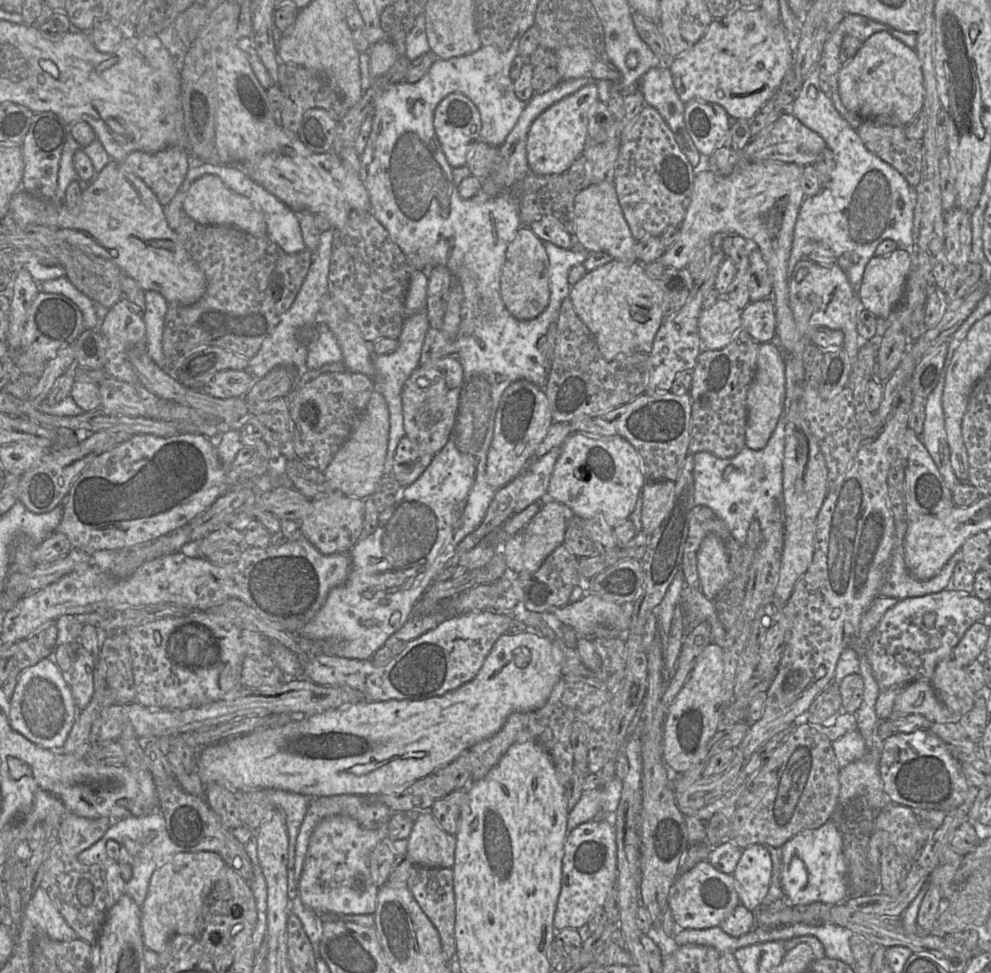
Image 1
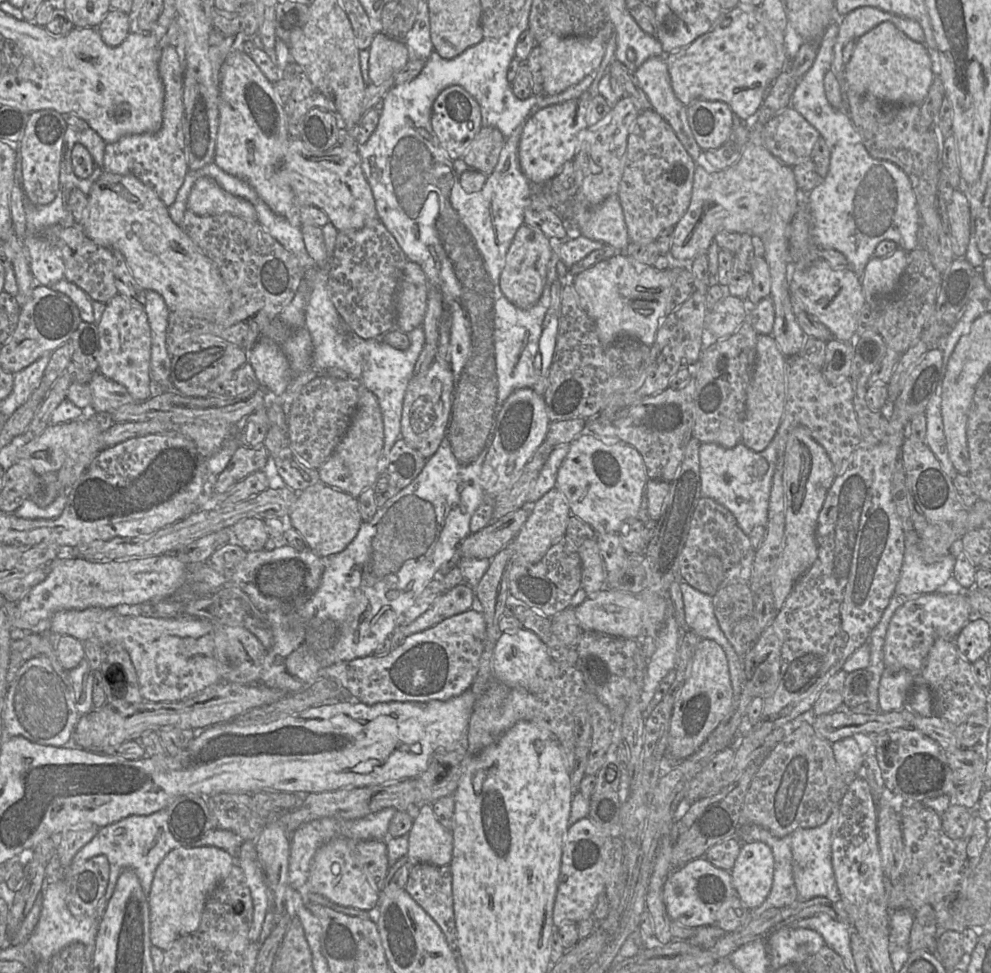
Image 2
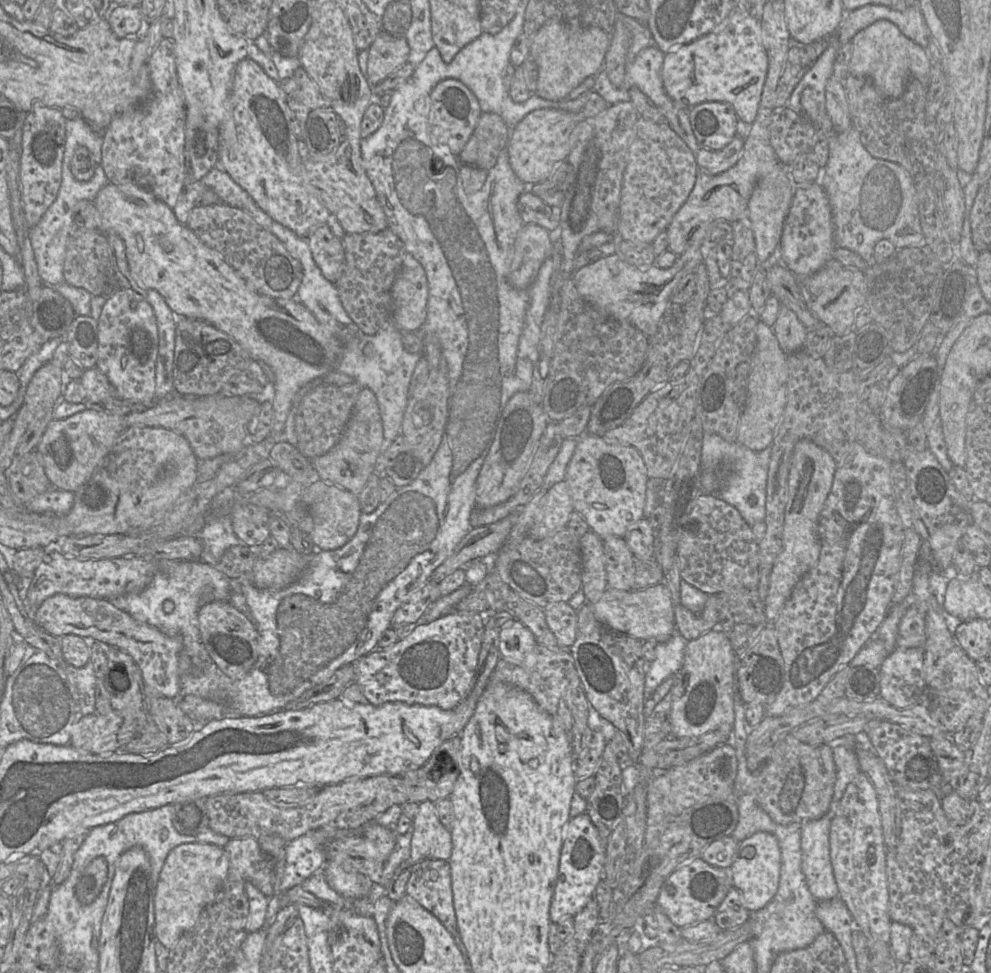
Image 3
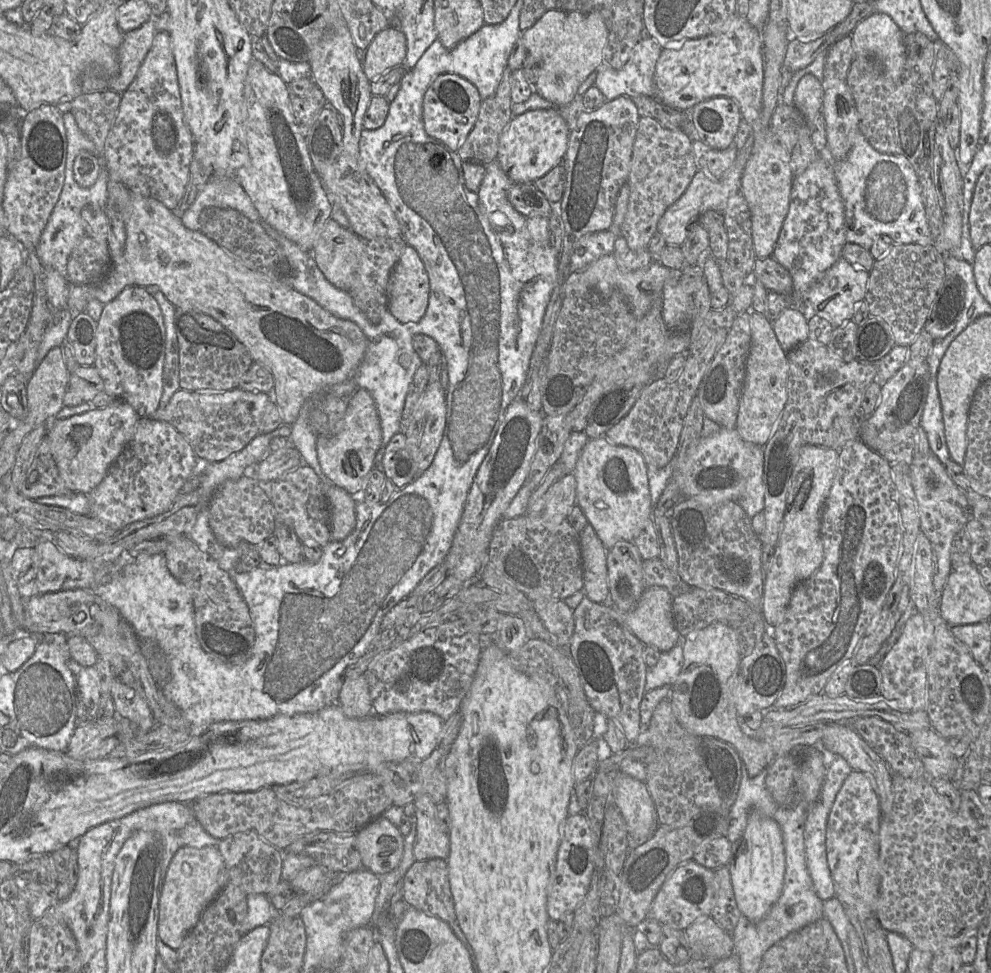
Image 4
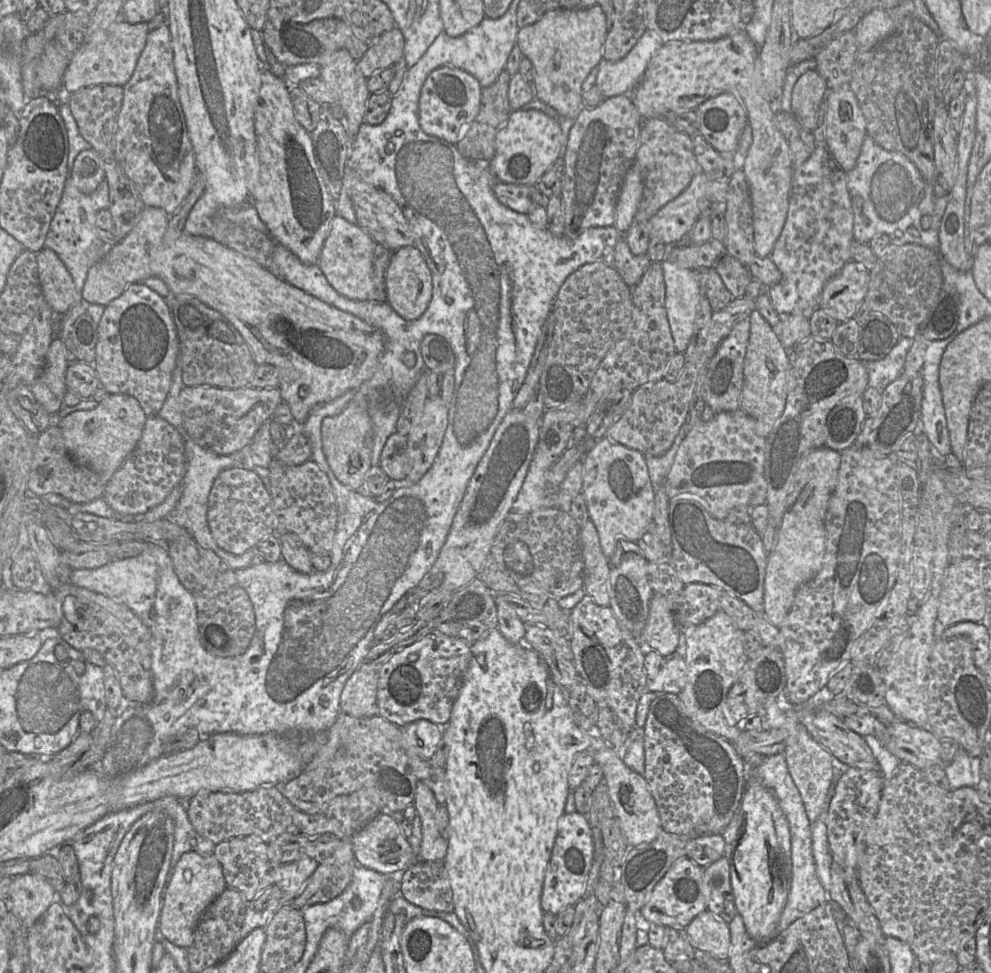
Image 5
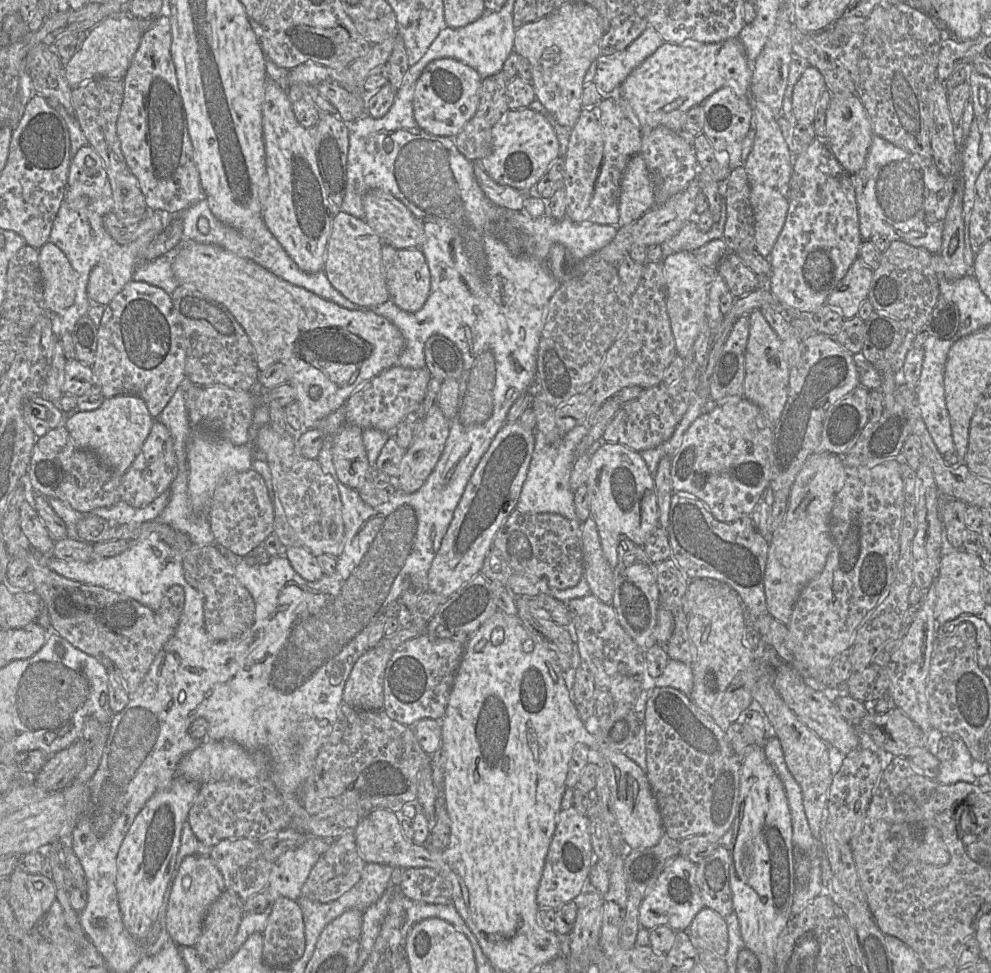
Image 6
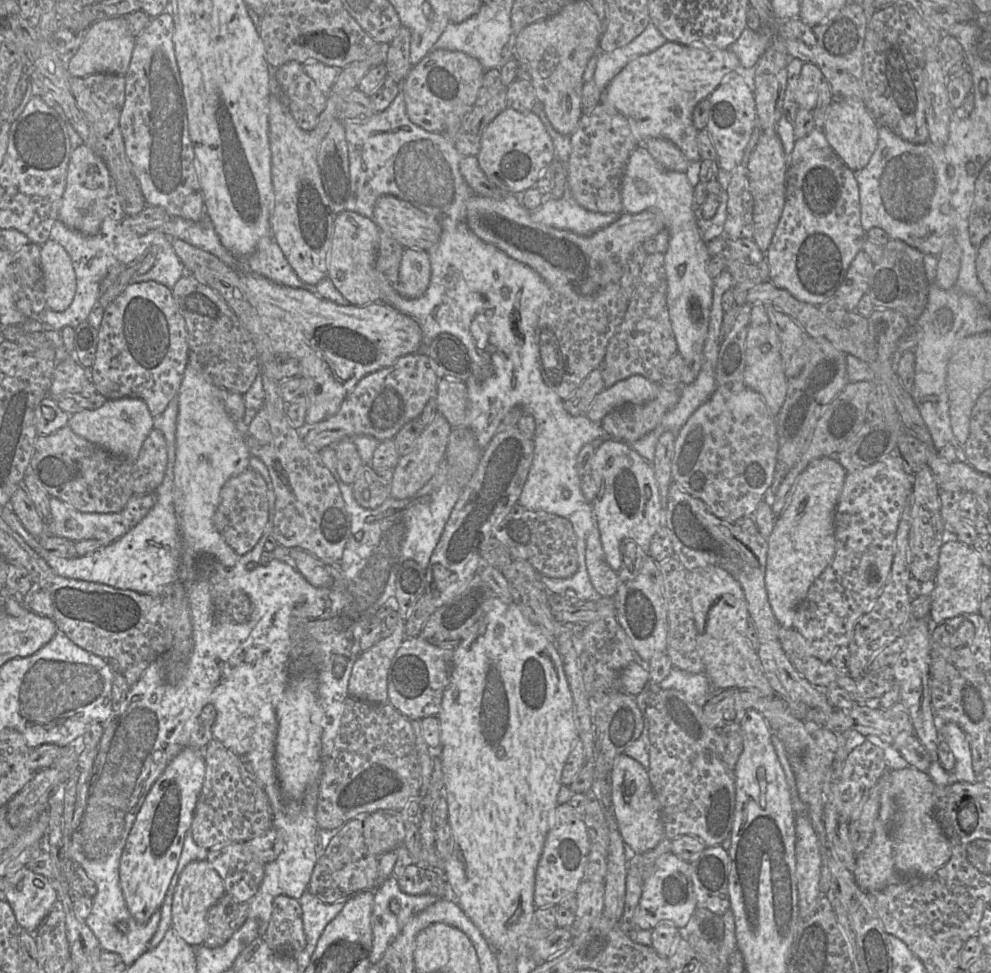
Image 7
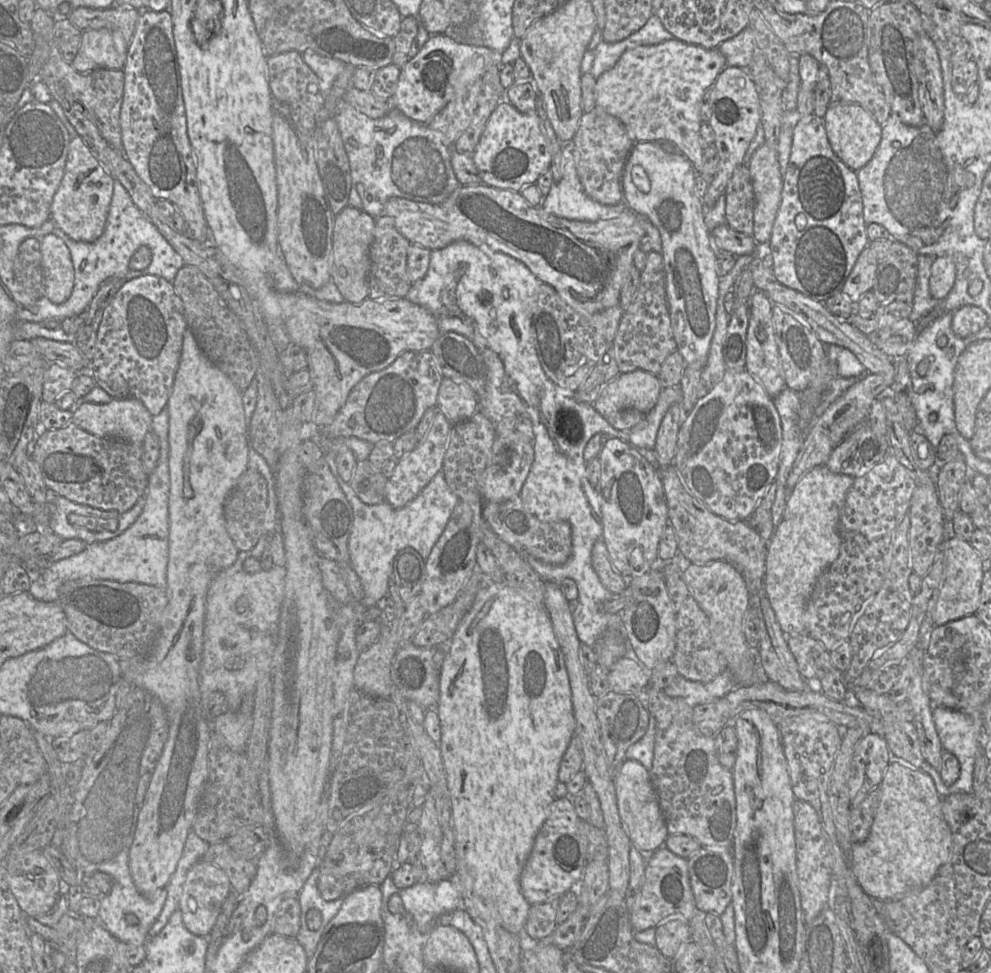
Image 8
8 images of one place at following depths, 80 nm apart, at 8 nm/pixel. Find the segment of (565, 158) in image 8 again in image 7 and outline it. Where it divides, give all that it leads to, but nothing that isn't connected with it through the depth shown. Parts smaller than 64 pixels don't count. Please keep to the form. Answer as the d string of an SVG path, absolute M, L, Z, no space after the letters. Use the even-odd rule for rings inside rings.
M568 185L560 199L549 195L537 209L530 211L531 219L537 223L560 230L569 230L581 236L589 236L615 222L620 214L591 212L581 207L573 198Z

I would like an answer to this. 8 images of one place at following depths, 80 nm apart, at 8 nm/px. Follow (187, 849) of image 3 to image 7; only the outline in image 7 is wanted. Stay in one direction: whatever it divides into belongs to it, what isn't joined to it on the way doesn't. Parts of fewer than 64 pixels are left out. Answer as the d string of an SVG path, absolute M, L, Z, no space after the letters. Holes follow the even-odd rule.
M206 859L192 861L184 867L174 890L171 926L187 944L203 944L207 934L207 913L225 894L223 879Z

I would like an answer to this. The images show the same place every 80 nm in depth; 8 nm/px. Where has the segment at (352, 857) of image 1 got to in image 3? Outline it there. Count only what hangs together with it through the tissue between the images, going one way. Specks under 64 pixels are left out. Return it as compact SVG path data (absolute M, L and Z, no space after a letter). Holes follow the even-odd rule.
M326 862L321 870L329 886L347 900L367 898L372 883L358 871L345 871L335 862Z

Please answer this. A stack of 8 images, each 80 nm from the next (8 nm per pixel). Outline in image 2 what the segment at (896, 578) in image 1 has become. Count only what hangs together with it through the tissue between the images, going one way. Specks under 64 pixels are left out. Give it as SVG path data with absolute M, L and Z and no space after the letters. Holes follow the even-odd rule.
M914 529L905 533L904 558L900 571L900 577L895 587L895 594L912 595L938 592L936 591L937 588L944 585L953 575L956 555L962 550L962 540L959 539L952 544L949 554L943 556L940 560L929 564L923 559L922 551L919 548L919 538L919 535Z

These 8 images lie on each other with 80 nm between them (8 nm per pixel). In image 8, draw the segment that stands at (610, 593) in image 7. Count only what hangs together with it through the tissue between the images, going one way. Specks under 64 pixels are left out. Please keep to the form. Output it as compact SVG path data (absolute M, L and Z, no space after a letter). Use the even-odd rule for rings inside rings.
M599 538L593 545L591 561L595 573L607 590L611 593L621 593L626 589L628 582L613 568L602 538Z

